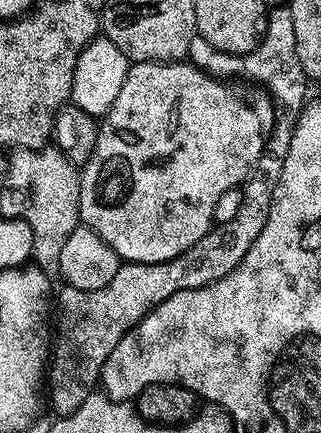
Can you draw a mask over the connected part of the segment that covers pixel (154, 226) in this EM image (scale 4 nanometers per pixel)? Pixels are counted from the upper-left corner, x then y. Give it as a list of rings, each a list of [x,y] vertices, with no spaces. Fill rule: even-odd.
[[[171,61],[168,63],[134,63],[131,66],[128,77],[124,81],[124,89],[120,89],[119,95],[116,97],[116,101],[110,106],[110,110],[106,112],[105,115],[101,116],[100,126],[98,129],[98,136],[96,137],[95,147],[91,151],[91,155],[88,157],[86,163],[80,167],[80,213],[78,214],[79,220],[85,226],[88,226],[97,233],[102,240],[108,244],[112,250],[118,254],[119,260],[128,263],[163,263],[168,261],[172,257],[176,257],[180,253],[187,251],[196,241],[200,241],[200,237],[204,237],[210,232],[212,224],[215,222],[214,210],[218,207],[218,202],[233,189],[234,186],[245,184],[248,176],[251,174],[252,168],[257,164],[258,159],[264,153],[264,148],[266,146],[266,135],[264,134],[264,127],[262,131],[262,119],[245,103],[242,99],[237,99],[232,92],[229,91],[227,84],[221,79],[216,79],[214,76],[207,73],[207,71],[201,71],[199,67],[194,66],[193,63],[189,61]]]

